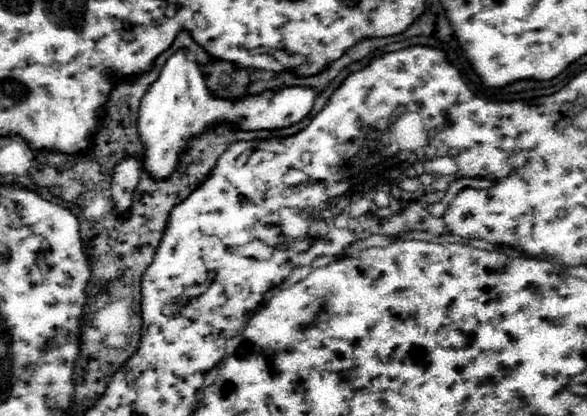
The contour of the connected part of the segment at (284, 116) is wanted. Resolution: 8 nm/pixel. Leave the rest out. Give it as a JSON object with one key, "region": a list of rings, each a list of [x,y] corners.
{"region":[[[186,50],[174,52],[162,66],[160,76],[146,90],[138,108],[138,132],[144,144],[144,168],[154,178],[168,178],[176,170],[180,150],[184,150],[186,140],[204,132],[216,122],[234,124],[240,130],[274,130],[286,128],[308,116],[318,96],[316,88],[310,86],[286,86],[280,90],[264,90],[260,94],[250,94],[238,100],[214,96],[204,80],[198,62],[188,60]]]}

